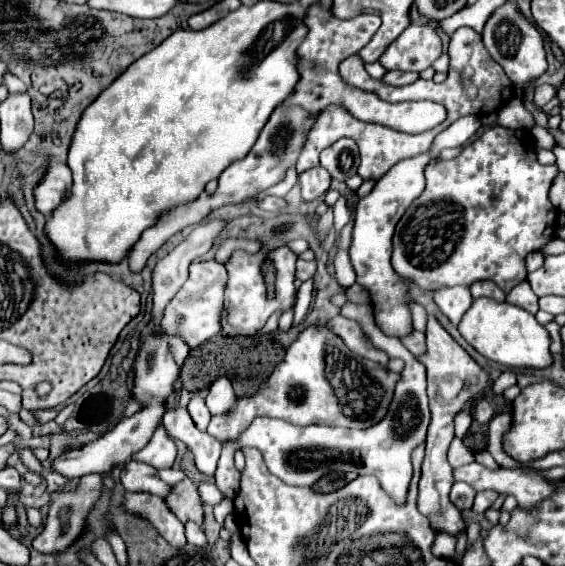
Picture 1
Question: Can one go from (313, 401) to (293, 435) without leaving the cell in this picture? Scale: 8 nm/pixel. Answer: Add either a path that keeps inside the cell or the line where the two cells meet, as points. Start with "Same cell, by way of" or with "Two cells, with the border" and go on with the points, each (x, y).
Two cells, with the border (239, 437), (239, 434), (246, 430), (253, 423), (253, 420), (258, 417), (281, 419), (299, 426), (323, 425), (361, 429)

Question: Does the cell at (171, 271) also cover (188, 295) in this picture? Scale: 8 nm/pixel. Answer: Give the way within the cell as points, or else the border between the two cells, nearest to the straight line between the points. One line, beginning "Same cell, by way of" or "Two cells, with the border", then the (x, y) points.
Two cells, with the border (161, 330), (160, 323), (162, 322), (167, 304), (183, 287), (189, 275), (189, 266), (197, 260)

